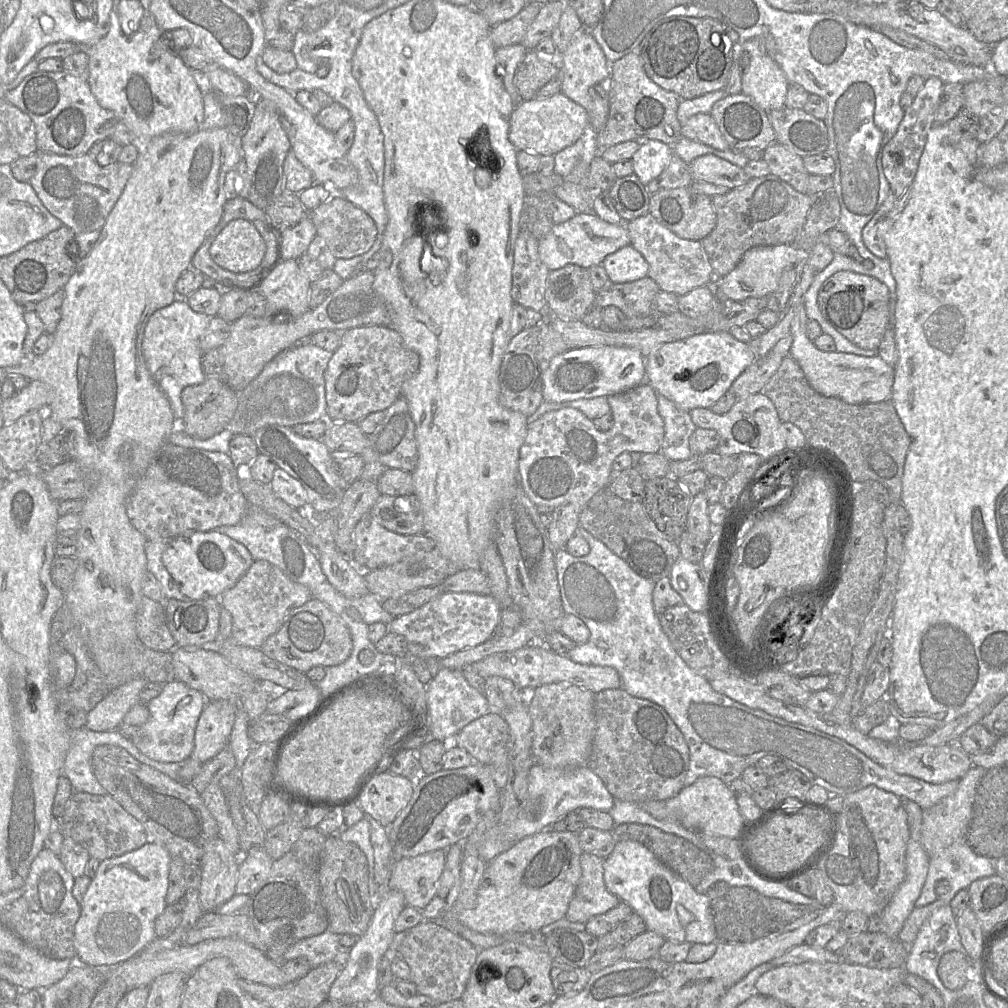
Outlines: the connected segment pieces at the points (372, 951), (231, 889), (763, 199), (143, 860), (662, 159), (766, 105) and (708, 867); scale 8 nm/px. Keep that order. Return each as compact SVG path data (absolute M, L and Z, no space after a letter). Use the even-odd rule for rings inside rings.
M390 888L374 909L366 932L357 943L348 950L348 960L341 973L335 979L328 994L328 1000L344 1005L363 1005L379 992L378 964L389 949L395 936L395 922L401 911L407 906L402 892Z
M218 836L203 845L199 901L204 913L215 912L235 895L239 858Z
M774 174L749 178L744 185L711 199L716 226L701 243L712 269L721 277L730 273L750 248L792 243L803 229L813 202L813 197L798 192Z
M146 842L138 849L100 861L79 903L81 913L74 927L76 961L94 968L114 967L141 952L155 938L155 920L166 903L172 853Z
M655 139L644 140L631 158L633 173L647 185L664 170L673 153L673 146Z
M750 39L735 44L735 61L742 70L742 93L750 96L766 112L785 106L789 81L780 66L769 56L760 39Z
M636 823L615 825L612 833L617 840L633 840L647 847L666 867L681 879L696 887L714 868L710 852L702 850L689 840L666 833L649 825Z

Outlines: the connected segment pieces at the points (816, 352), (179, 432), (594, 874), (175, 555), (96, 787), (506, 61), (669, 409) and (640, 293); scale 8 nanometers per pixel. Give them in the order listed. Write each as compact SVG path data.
M802 302L794 307L794 318L790 327L792 357L802 369L810 386L820 395L834 397L858 405L891 400L895 367L888 365L880 356L864 357L843 352L824 352L819 350L807 336L808 317Z
M302 342L282 351L265 365L246 388L237 392L238 406L229 429L209 439L198 440L178 426L170 434L168 442L186 448L229 454L229 444L233 435L245 434L253 438L254 433L264 426L279 425L292 428L298 424L326 419L324 373L332 356L333 352L310 342Z
M583 853L580 857L581 877L569 903L565 918L586 924L591 918L606 913L620 903L604 883L604 859Z
M215 531L186 532L172 539L162 555L162 562L179 590L190 600L203 600L210 597L220 599L220 596L232 588L247 572L254 559L248 549L228 536Z
M84 727L81 729L70 731L70 745L62 768L62 775L66 776L69 779L73 789L73 793L85 792L92 795L107 794L106 790L99 784L99 782L95 778L91 767L91 758L93 751L97 746L100 745L113 745L120 747L142 764L148 765L162 772L173 780L181 781L179 778L180 763L158 762L148 758L146 755L144 755L138 750L138 748L133 744L131 739L120 733L118 729L95 732L88 730Z
M521 43L496 49L496 74L515 104L520 102L515 86L515 73L527 51Z
M657 394L658 412L664 422L664 439L660 453L669 461L689 459L692 454L689 439L697 429L690 412L679 409L672 401Z
M649 276L627 283L608 281L603 289L596 292L595 305L603 309L616 306L627 318L645 317L654 313L653 300L660 290Z

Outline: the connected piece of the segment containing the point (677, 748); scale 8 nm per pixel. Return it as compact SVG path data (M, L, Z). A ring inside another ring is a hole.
M622 688L606 689L596 693L594 696L594 716L595 731L587 765L602 780L614 799L632 803L642 803L650 800L663 801L674 797L683 787L685 787L684 779L689 768L690 760L689 748L683 737L683 734L663 707L650 700L633 697Z

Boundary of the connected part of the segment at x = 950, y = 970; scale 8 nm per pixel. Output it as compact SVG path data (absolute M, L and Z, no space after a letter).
M949 951L939 962L937 973L943 985L949 990L960 990L967 982L970 958L966 952Z

